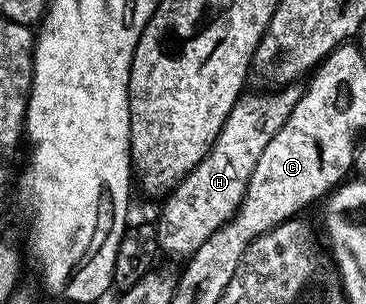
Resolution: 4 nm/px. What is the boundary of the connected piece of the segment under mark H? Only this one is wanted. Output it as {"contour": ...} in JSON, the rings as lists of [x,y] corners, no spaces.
{"contour":[[[280,87],[275,91],[264,91],[268,93],[248,91],[237,99],[208,154],[167,194],[163,202],[160,221],[155,222],[156,240],[163,252],[165,249],[179,259],[191,257],[202,243],[206,243],[206,239],[210,239],[210,235],[214,235],[214,231],[222,228],[236,214],[250,183],[250,175],[254,175],[254,167],[258,167],[258,159],[262,151],[266,151],[266,143],[278,135],[282,123],[286,123],[296,105],[298,93],[294,90],[292,87]]]}

